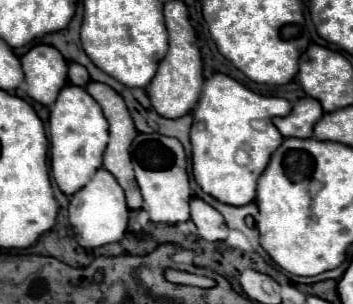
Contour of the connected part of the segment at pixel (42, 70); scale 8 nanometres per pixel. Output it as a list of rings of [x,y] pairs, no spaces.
[[[37,44],[27,54],[21,56],[21,65],[24,73],[22,84],[27,85],[28,96],[32,100],[45,104],[45,106],[53,104],[59,90],[67,84],[67,60],[61,56],[61,52],[55,46]]]

